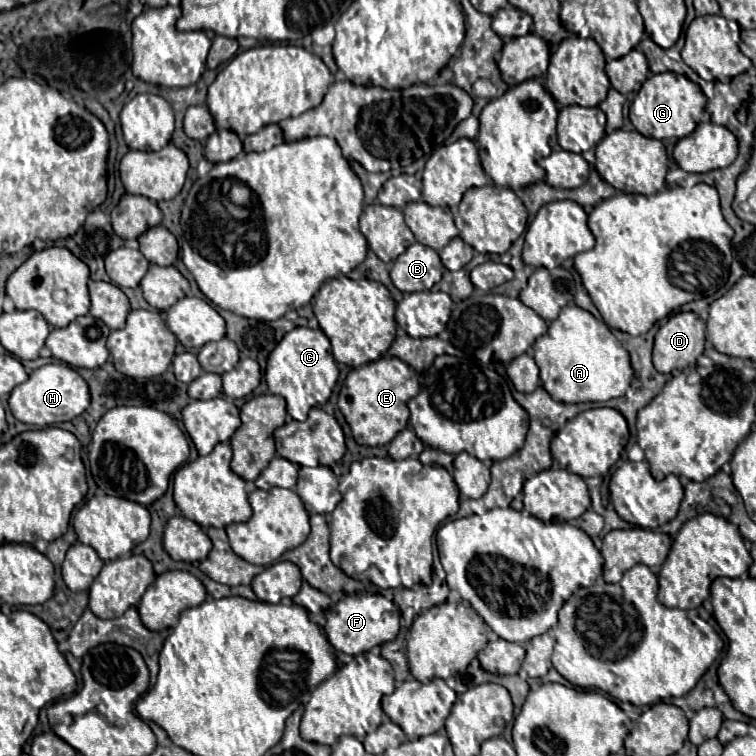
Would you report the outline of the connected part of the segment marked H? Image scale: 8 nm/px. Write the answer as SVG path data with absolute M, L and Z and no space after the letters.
M45 364L33 370L29 380L15 386L15 390L9 396L9 408L13 416L23 424L31 424L39 428L67 422L81 416L87 410L89 402L91 396L89 396L87 382L67 364Z

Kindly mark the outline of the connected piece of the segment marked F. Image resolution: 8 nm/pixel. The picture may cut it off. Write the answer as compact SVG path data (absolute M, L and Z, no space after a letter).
M353 594L339 600L333 608L325 610L325 634L331 646L339 652L357 656L361 652L369 652L373 646L379 646L383 642L395 640L399 628L401 628L401 612L397 604L387 600L381 594Z

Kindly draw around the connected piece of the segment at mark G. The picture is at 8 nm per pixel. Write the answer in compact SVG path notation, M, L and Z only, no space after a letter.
M671 72L653 74L643 82L641 90L637 92L635 100L631 102L629 120L637 128L639 134L649 136L649 138L657 138L657 140L685 138L701 122L705 102L707 102L705 94L689 78L677 76L677 74L671 74Z

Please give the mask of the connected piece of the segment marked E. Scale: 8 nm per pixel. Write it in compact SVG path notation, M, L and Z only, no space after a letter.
M393 356L353 368L339 392L339 410L351 426L353 438L363 446L387 446L409 420L407 402L419 394L419 376L411 366Z

